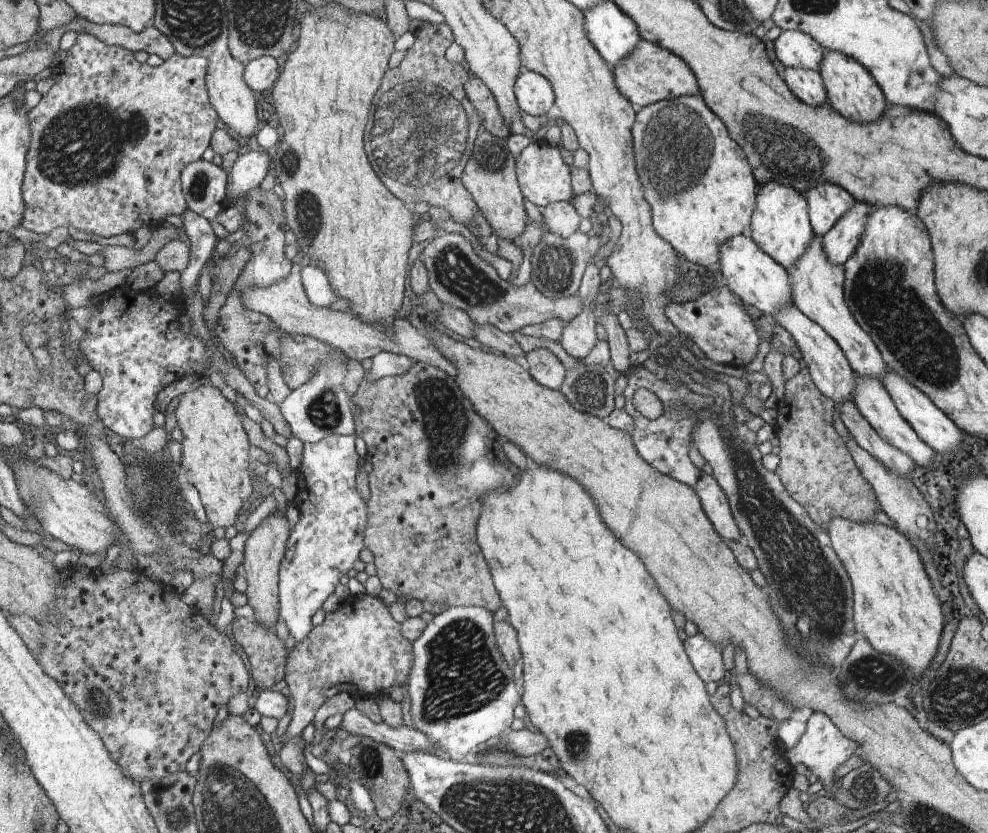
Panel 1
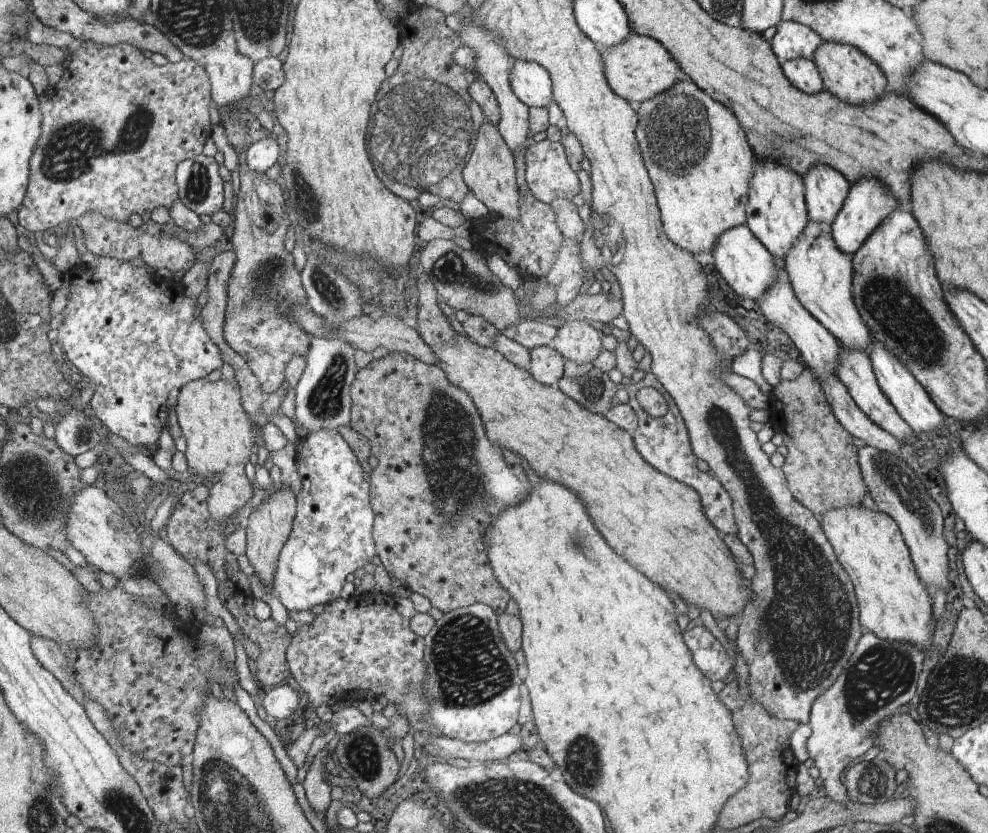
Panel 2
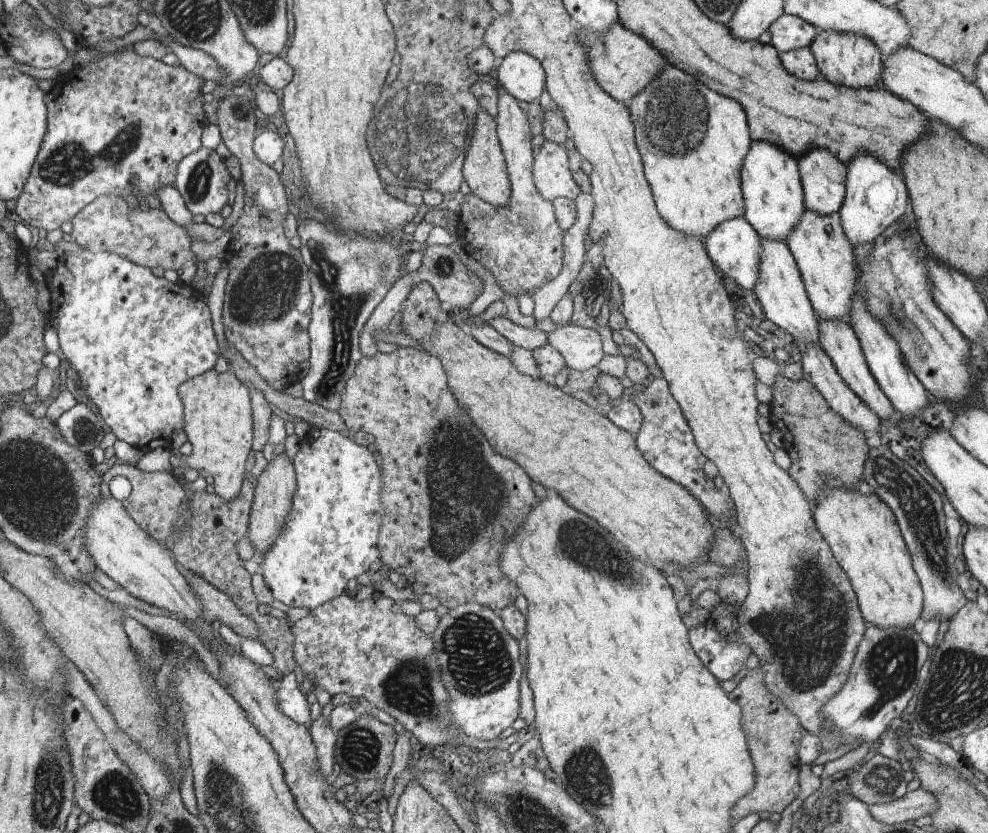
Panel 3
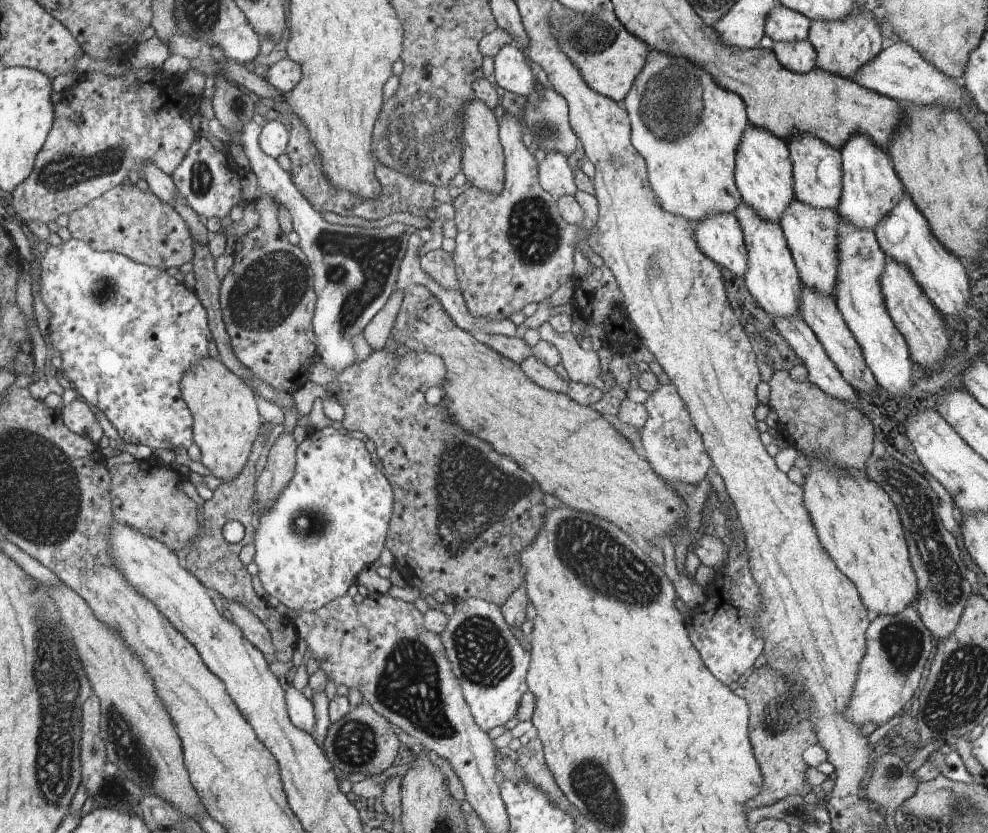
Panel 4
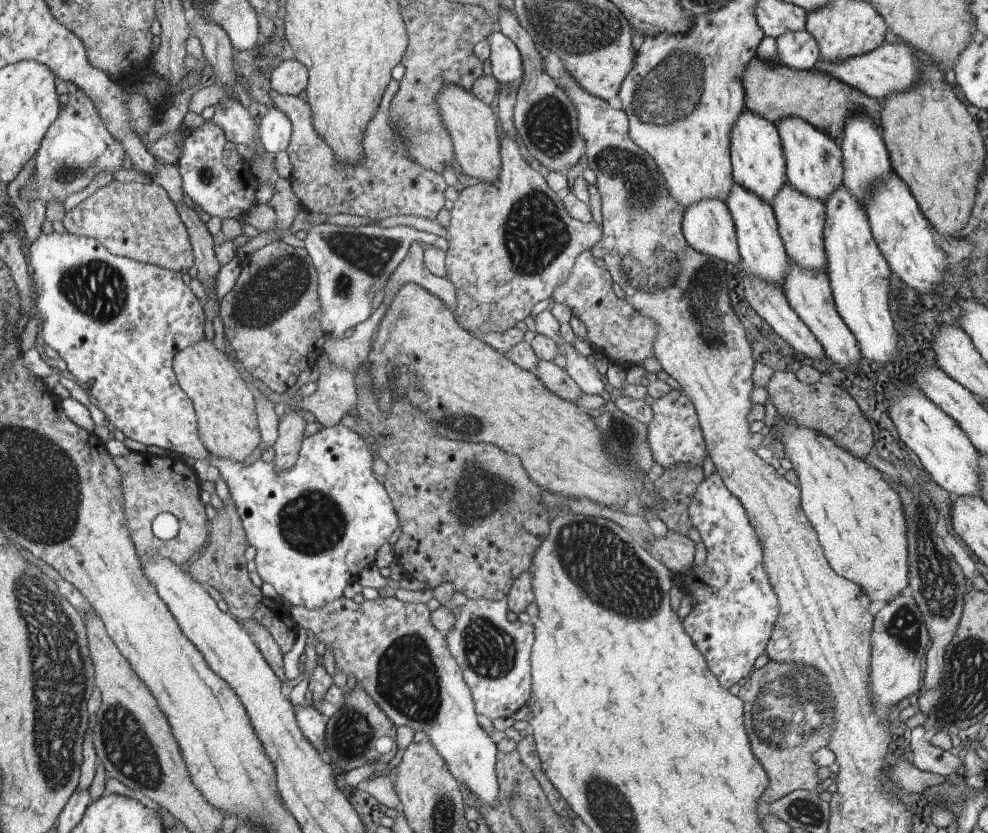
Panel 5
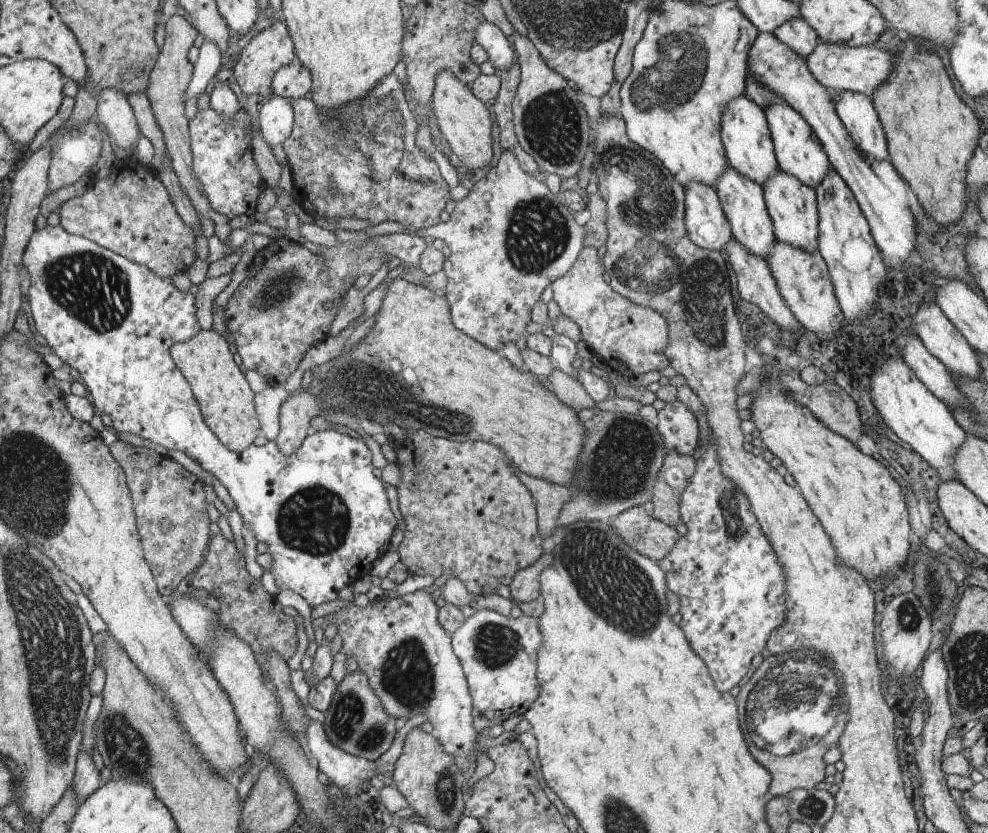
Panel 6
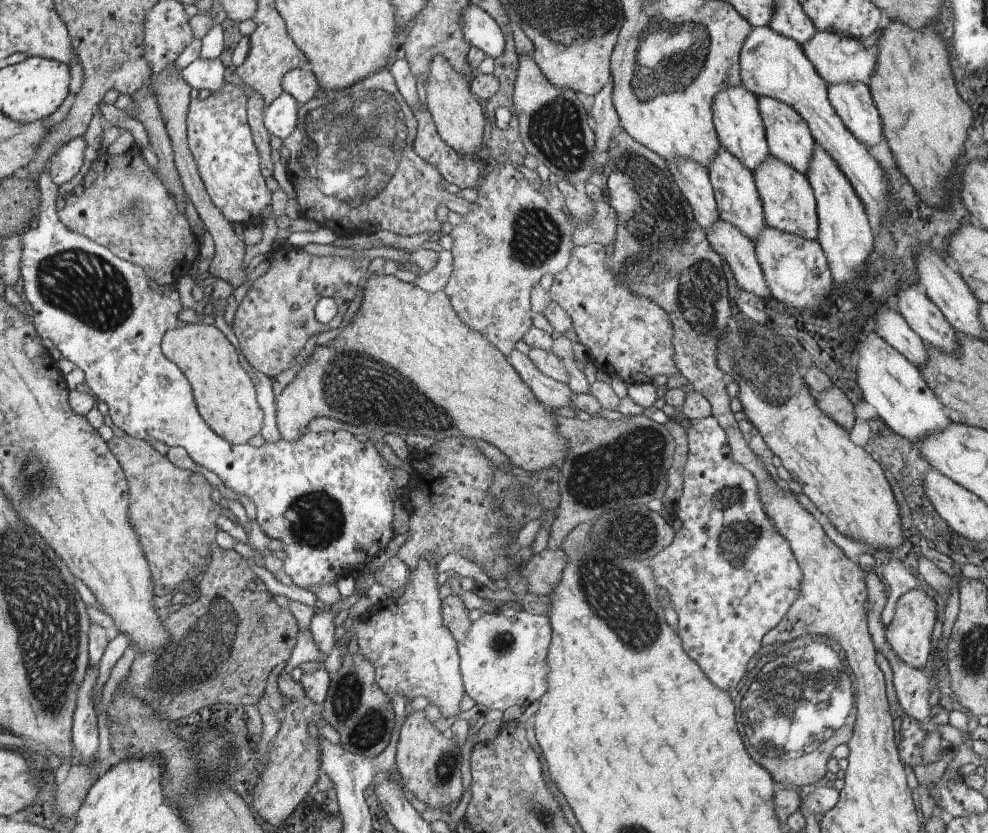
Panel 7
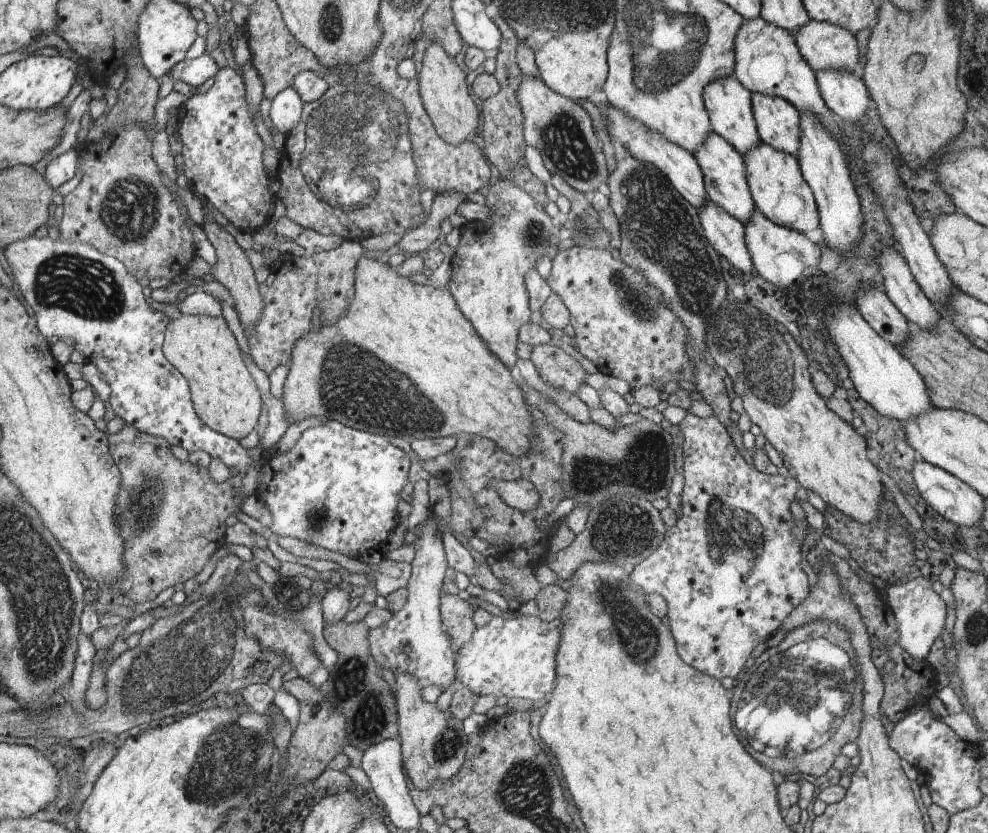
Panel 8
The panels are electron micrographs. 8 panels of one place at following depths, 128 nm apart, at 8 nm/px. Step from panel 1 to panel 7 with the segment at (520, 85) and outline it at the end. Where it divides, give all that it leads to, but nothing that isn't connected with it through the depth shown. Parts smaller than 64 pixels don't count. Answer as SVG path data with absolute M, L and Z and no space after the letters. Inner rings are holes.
M470 4L470 7L463 13L462 17L463 34L471 47L478 48L485 57L498 59L505 52L505 37L497 23L478 6Z

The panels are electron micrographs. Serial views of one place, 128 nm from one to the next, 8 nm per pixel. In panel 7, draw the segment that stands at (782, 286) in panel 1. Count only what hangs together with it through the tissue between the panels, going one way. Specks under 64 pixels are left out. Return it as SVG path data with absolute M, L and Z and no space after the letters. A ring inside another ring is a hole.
M679 159L670 164L676 185L682 190L683 198L691 206L695 220L707 236L720 220L710 173L692 160Z

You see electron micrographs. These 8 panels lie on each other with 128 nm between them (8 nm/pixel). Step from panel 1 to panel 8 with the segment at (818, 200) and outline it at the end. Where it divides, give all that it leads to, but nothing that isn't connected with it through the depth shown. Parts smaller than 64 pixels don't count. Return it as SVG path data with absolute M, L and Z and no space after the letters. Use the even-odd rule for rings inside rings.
M758 92L752 93L752 100L761 140L798 158L800 116L791 101Z

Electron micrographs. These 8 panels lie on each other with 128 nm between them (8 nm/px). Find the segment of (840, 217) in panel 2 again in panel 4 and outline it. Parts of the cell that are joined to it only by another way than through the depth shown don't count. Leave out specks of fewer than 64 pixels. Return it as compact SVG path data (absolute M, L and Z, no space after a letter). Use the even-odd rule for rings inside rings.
M868 134L850 136L848 142L841 148L841 159L843 191L836 211L852 226L874 231L876 224L902 200L906 193L905 186L896 176L889 154Z

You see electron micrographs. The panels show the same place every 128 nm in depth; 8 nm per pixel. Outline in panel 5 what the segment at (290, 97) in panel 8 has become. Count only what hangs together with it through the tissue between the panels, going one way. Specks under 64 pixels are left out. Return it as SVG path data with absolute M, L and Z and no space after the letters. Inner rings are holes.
M274 105L262 117L259 124L259 140L265 149L273 156L287 150L292 134L290 118Z

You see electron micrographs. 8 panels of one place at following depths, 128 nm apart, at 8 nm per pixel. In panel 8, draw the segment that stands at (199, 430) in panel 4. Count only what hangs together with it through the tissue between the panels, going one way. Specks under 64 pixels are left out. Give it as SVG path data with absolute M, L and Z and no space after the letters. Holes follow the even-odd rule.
M182 314L179 318L171 318L167 325L168 340L164 340L164 352L168 352L167 359L192 380L191 398L204 424L237 441L256 431L262 406L260 394L224 318Z

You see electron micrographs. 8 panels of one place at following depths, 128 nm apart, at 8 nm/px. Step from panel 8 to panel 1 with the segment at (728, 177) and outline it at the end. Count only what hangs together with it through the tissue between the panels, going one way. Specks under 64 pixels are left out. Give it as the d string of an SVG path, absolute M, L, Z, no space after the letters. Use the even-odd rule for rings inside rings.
M794 304L782 308L778 314L773 317L780 326L783 326L790 332L792 338L796 341L803 359L810 370L811 378L816 388L834 400L836 404L852 400L852 392L855 392L856 379L855 372L852 370L850 363L838 343L820 326L820 324L810 320L808 316L802 314L799 308Z

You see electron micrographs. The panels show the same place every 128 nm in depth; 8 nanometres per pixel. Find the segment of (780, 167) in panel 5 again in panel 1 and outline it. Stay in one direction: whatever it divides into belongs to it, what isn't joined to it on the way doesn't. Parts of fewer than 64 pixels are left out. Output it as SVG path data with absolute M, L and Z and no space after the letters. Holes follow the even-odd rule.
M774 180L760 184L760 200L756 200L756 216L752 216L748 236L768 253L768 256L773 257L784 268L790 268L804 254L814 234L804 193Z

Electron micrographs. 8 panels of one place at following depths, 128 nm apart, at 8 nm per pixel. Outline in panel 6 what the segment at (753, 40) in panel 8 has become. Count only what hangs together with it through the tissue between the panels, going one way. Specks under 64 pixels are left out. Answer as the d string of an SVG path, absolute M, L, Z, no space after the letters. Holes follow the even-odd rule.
M759 33L748 59L748 74L754 77L754 80L760 81L760 84L771 88L772 92L776 92L782 101L795 108L810 124L820 144L825 148L824 152L830 164L856 197L877 247L884 256L890 255L890 268L905 270L904 268L910 266L912 256L919 260L916 252L918 231L908 204L908 188L904 179L899 176L890 160L874 160L856 146L856 142L836 114L831 99L832 92L812 76L807 60L794 49L788 48L774 33Z

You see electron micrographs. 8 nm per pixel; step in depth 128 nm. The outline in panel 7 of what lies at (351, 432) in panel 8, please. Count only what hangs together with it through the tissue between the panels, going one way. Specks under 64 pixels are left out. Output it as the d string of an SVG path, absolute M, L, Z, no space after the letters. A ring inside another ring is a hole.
M46 168L37 182L39 186L39 214L38 226L26 230L23 234L23 256L21 257L21 277L24 284L24 294L26 300L32 308L32 320L35 322L35 328L39 332L39 336L50 340L54 347L62 353L62 358L68 359L77 368L84 371L84 384L90 394L99 402L105 402L108 405L109 416L114 423L114 426L122 429L126 434L132 437L138 437L149 442L156 442L164 449L171 447L182 447L190 458L197 465L202 465L209 471L212 471L217 481L222 482L230 490L240 496L247 496L250 502L254 503L257 512L257 524L259 528L270 538L280 540L284 545L286 560L282 568L284 572L292 578L294 584L300 588L312 588L312 586L324 586L324 584L334 584L340 576L349 576L352 570L360 568L360 566L369 566L374 560L374 556L378 552L382 552L388 542L394 536L392 530L392 516L394 516L394 502L390 496L390 486L392 486L392 467L380 458L380 454L374 448L372 439L365 443L359 442L357 438L350 432L338 430L335 432L314 432L306 431L305 434L296 441L284 441L279 439L276 443L265 443L263 446L255 447L252 445L232 445L230 442L223 440L218 433L214 432L203 420L202 414L198 410L198 402L194 398L194 390L191 388L190 382L186 376L180 371L178 365L174 361L170 361L161 350L161 343L164 336L176 328L182 327L184 322L180 321L178 315L183 310L182 300L180 300L177 288L172 285L159 286L158 290L154 290L150 286L148 274L137 265L130 262L124 262L118 256L115 256L110 249L103 245L97 244L95 241L89 240L87 237L82 237L79 233L71 232L66 225L63 225L59 220L58 205L59 186L52 181L51 174Z

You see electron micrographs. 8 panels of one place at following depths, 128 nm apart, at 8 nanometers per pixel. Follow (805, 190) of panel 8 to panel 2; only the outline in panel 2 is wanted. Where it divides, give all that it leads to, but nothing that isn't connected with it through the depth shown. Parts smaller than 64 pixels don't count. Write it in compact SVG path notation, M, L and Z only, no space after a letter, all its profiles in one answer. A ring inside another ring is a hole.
M809 220L790 254L785 256L785 266L800 304L839 340L841 346L870 355L873 336L852 298L852 259L852 255L844 254L836 246L831 224Z

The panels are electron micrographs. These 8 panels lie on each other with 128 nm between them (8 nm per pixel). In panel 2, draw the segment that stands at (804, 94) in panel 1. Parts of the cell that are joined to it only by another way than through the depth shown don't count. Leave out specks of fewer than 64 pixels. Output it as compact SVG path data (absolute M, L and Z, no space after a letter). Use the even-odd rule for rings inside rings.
M796 58L784 62L783 72L788 80L807 94L817 94L825 90L823 80L816 64L810 58Z

